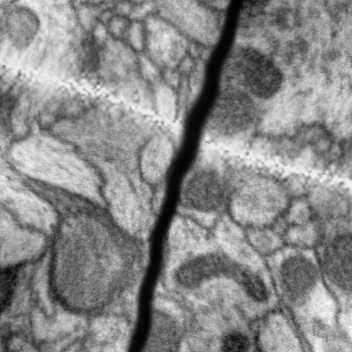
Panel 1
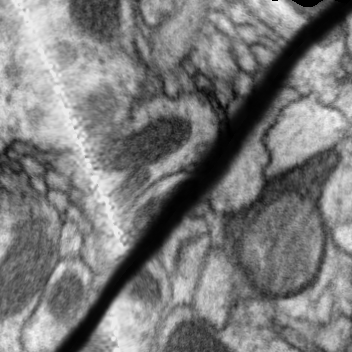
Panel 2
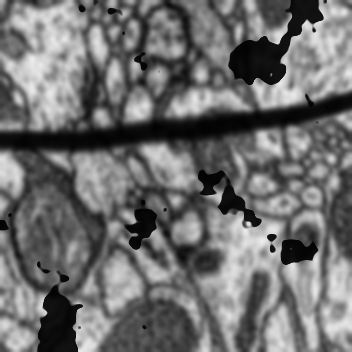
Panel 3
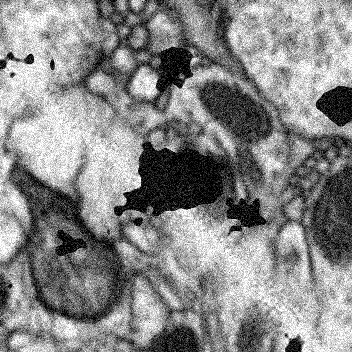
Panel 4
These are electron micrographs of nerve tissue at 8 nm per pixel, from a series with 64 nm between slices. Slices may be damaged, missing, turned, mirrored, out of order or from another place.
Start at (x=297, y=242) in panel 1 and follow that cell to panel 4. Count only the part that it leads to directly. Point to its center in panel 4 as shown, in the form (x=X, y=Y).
(x=295, y=210)

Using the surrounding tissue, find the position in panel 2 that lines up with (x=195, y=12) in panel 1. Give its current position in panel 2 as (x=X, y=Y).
(x=178, y=26)

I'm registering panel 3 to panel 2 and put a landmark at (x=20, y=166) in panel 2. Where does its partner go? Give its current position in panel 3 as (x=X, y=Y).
(x=339, y=146)

